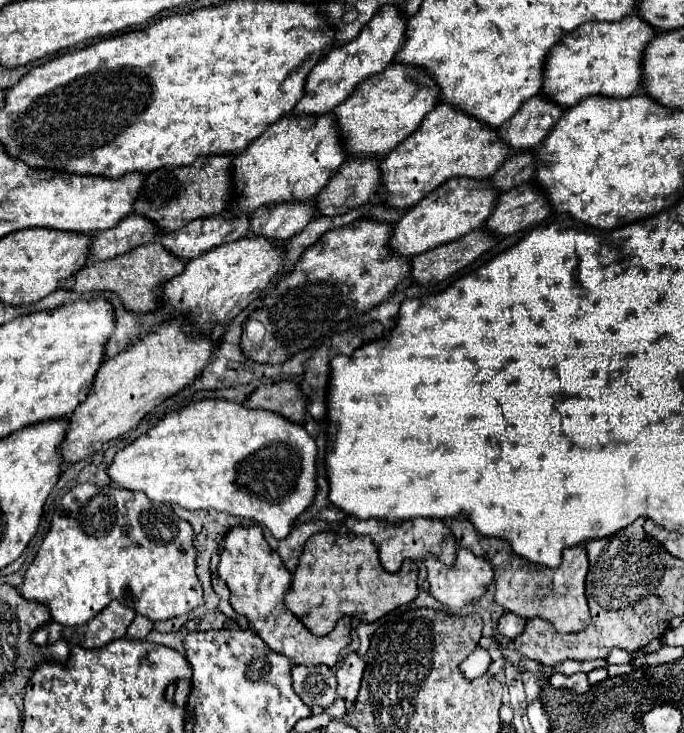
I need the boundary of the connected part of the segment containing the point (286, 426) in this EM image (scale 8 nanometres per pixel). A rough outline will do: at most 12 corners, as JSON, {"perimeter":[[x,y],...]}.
{"perimeter":[[203,399],[117,451],[117,487],[285,539],[315,441]]}

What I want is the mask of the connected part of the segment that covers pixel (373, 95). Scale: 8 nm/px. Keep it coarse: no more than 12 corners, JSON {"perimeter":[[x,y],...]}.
{"perimeter":[[391,63],[335,107],[351,155],[385,157],[439,103]]}

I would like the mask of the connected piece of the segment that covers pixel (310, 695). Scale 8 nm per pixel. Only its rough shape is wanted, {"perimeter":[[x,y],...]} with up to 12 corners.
{"perimeter":[[327,665],[293,667],[293,689],[309,707],[337,697]]}

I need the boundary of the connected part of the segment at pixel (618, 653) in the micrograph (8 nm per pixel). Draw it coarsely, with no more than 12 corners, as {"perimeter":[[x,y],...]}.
{"perimeter":[[613,649],[605,657],[607,665],[629,665],[635,653]]}

